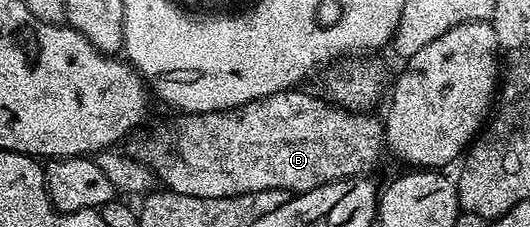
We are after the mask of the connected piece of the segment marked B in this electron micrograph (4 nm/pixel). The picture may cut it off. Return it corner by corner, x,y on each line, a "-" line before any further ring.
288,90
278,92
277,94
269,94
260,100
254,100
248,104
241,105
240,108
229,108
225,112
197,112
194,114
176,115
176,120
172,122
168,128
155,128
152,132
147,132
144,136
135,134
126,141
126,155
132,156
139,163
153,173
159,180
164,189
176,192
177,194
185,194
193,198
233,198
234,196
244,196
245,194
253,194
254,192
264,192
265,190
273,190
279,188
282,192
288,194
298,194
308,192
317,186
325,186
329,182
337,182
338,180
348,180
354,176
367,176
379,164
383,152
385,156
385,124
382,119
379,120
375,114
364,114
362,112
349,112
345,108
340,108
326,99
318,100
315,96
310,96
307,92
299,92
303,90

